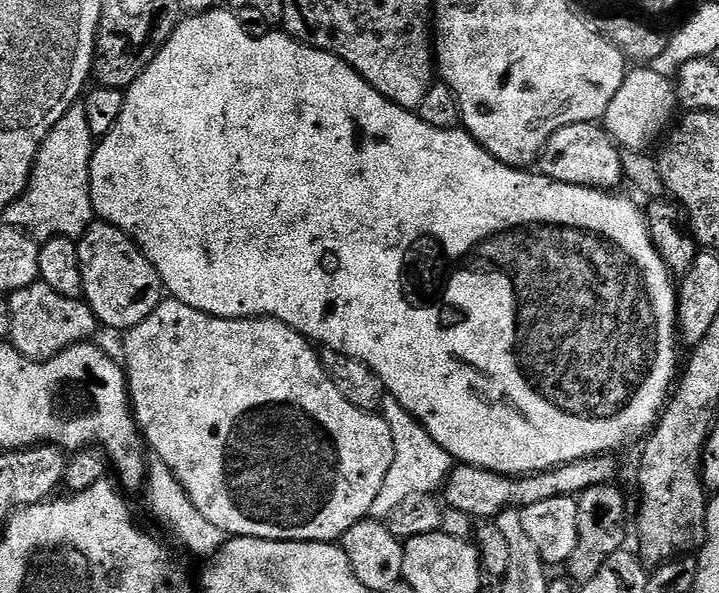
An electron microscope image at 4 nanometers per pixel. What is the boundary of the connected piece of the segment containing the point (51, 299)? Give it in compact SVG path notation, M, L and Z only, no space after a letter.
M42 282L11 293L8 305L12 327L10 343L31 360L49 360L70 346L91 341L98 329L97 318L88 303L83 299L66 298Z

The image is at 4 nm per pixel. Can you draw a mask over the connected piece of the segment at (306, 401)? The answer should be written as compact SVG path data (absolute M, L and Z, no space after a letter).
M164 298L145 320L127 329L123 336L122 367L126 373L128 395L140 435L144 437L145 445L151 451L152 448L156 451L155 459L166 465L174 478L178 478L190 502L194 502L198 514L202 514L210 526L218 526L218 530L232 538L253 536L263 540L336 542L343 538L350 526L359 520L369 519L374 498L378 498L382 482L386 482L386 474L390 474L390 466L394 462L394 434L390 434L390 426L386 426L383 415L358 410L358 406L350 406L350 402L338 394L338 386L334 386L326 374L317 349L299 332L286 327L280 320L218 318L202 310L194 310L194 306L186 306L186 302L181 300Z

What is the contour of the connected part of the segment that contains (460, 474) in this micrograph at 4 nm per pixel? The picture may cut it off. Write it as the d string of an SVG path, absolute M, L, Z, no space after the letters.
M605 454L591 460L578 460L574 464L564 464L560 468L554 468L551 472L538 472L531 476L500 476L496 472L475 468L469 464L457 463L447 480L444 482L442 495L444 504L454 510L462 510L462 514L471 516L473 521L488 522L498 517L508 509L522 509L526 506L534 506L538 502L547 502L550 498L562 498L563 496L579 497L580 493L590 490L599 484L611 484L617 478L616 464L611 455Z

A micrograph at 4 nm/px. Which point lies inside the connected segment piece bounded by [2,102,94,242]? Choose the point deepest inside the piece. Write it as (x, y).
(57, 202)

